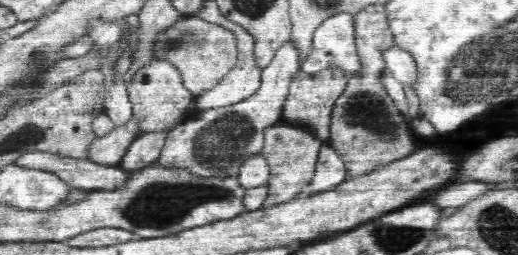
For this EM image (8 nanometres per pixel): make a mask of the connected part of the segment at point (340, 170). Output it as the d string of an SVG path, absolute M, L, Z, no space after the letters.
M328 140L321 145L318 161L316 162L316 171L306 186L300 197L310 197L323 191L331 190L345 183L349 178L347 168L344 167L344 158L332 146L328 145Z

